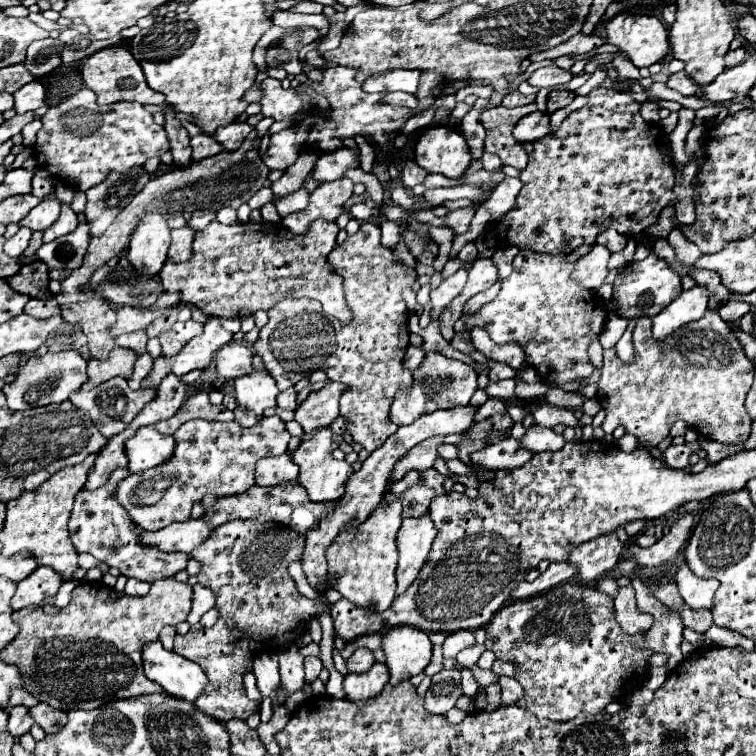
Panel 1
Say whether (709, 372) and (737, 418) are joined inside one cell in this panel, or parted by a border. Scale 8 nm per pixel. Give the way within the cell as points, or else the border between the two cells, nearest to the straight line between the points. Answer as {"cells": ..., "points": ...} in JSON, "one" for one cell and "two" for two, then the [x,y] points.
{"cells":"one","points":[[727,394]]}

